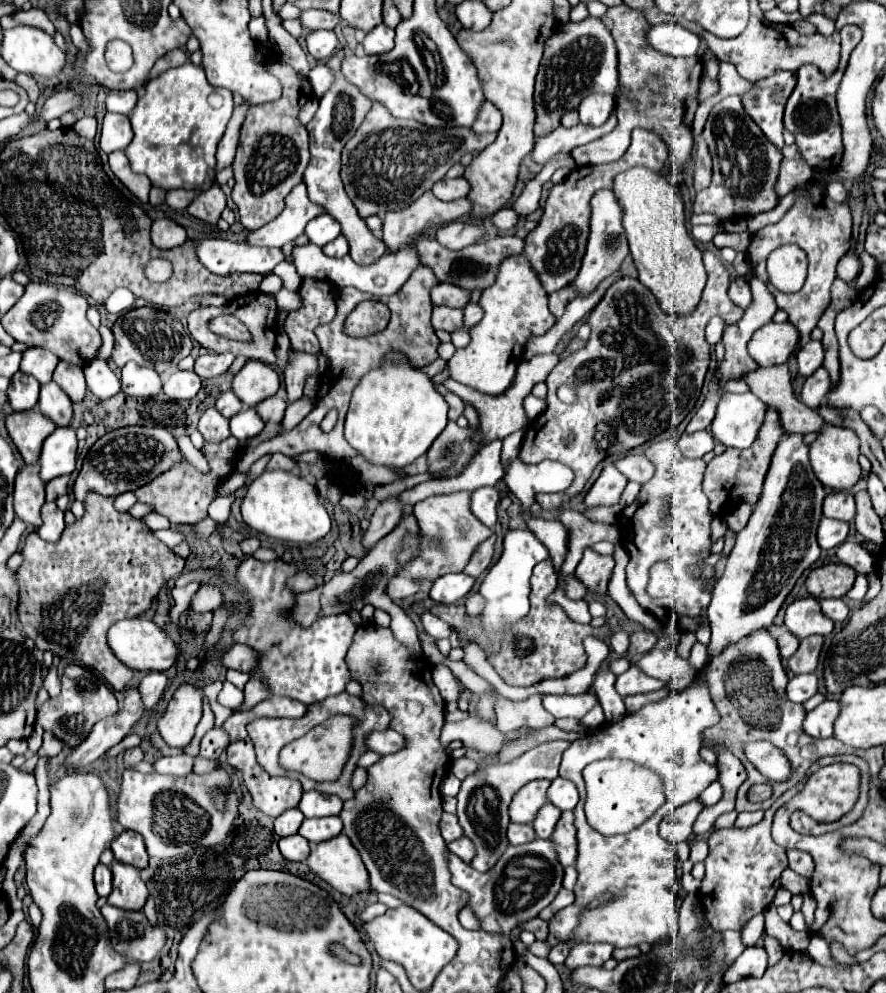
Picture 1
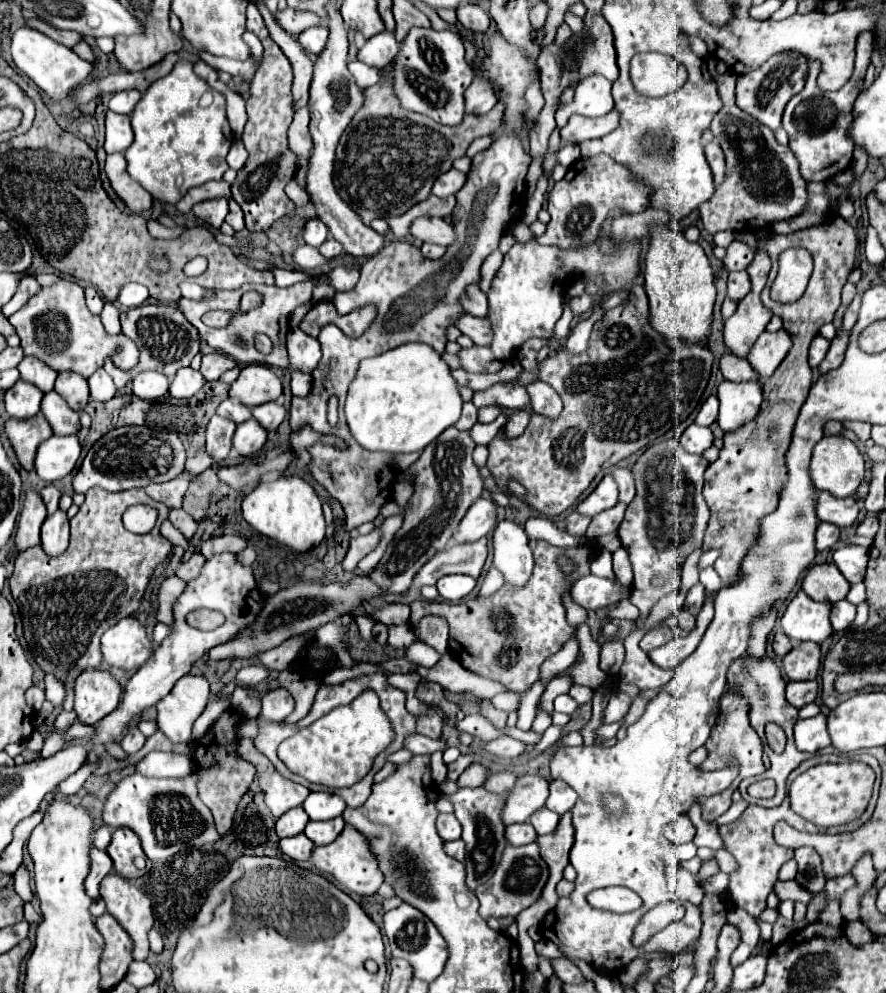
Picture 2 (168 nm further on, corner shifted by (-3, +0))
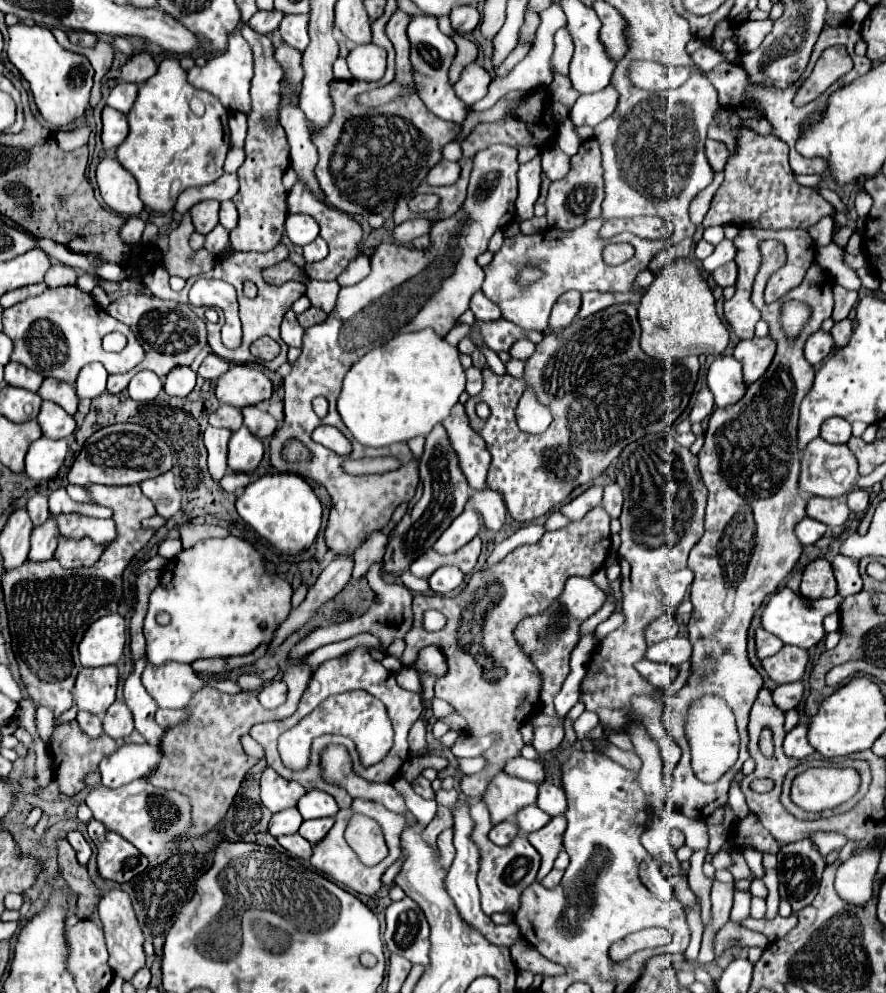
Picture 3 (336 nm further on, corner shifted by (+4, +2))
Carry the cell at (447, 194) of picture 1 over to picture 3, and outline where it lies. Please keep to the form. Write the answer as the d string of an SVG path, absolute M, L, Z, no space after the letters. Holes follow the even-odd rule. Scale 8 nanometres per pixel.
M441 159L431 169L431 173L427 173L427 181L429 181L429 185L451 185L451 183L455 183L459 179L459 173L461 173L459 163Z

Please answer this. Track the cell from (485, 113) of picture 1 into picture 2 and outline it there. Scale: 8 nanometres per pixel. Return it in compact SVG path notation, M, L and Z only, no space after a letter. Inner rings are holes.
M476 77L472 81L464 97L466 97L466 113L472 113L472 115L486 115L498 103L492 85L482 77Z

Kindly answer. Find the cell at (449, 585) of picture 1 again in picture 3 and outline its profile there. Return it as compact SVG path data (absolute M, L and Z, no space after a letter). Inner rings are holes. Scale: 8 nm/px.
M445 565L445 567L439 567L431 577L429 577L429 585L435 593L439 595L445 595L449 591L455 591L459 585L463 583L463 573L453 567L453 565Z

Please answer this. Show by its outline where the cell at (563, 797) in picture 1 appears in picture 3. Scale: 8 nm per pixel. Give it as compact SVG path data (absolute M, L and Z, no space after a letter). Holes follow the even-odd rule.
M541 783L539 785L539 797L537 797L537 807L543 809L549 817L565 815L567 811L567 799L565 791L553 783Z

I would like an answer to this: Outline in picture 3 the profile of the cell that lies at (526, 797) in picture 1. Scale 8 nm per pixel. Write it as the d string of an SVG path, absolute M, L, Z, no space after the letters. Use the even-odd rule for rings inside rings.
M497 773L487 785L481 801L487 805L493 825L511 821L519 809L537 801L537 783Z

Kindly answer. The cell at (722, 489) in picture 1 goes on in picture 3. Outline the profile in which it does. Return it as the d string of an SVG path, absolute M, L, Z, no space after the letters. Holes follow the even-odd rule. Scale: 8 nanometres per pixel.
M773 239L761 241L759 251L761 267L755 277L751 301L769 323L769 337L777 341L777 353L765 375L747 387L747 393L739 403L727 409L717 407L713 411L705 431L705 445L697 455L703 483L709 489L709 501L705 513L705 535L693 547L687 565L695 575L691 583L693 613L687 625L689 641L693 645L693 673L681 691L665 699L663 711L665 729L683 751L675 767L675 783L672 783L669 800L679 813L691 819L707 819L715 809L727 803L729 783L749 757L747 719L759 689L763 687L763 679L747 657L747 629L763 599L793 571L803 549L795 537L795 525L801 517L805 517L807 505L797 489L801 461L797 447L797 419L799 405L809 393L815 377L813 365L803 357L803 345L811 333L821 329L821 323L831 317L833 311L833 277L819 265L813 265L807 271L803 285L787 293L783 301L775 301L771 305L763 303L765 285L773 271L777 271L783 263L779 263L779 245L773 247ZM789 299L809 303L813 309L811 321L795 343L783 335L779 325L781 303ZM707 693L721 695L731 705L741 735L737 763L715 783L703 783L693 773L683 729L687 701L695 701Z

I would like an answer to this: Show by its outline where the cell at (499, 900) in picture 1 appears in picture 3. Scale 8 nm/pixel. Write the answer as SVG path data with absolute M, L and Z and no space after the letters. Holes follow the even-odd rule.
M483 801L471 803L471 819L475 821L475 833L471 837L473 837L475 845L479 845L479 855L481 855L479 873L477 873L477 885L481 891L481 909L485 915L493 915L493 913L511 913L513 915L519 909L519 899L521 899L523 889L527 885L531 885L537 877L541 857L539 857L537 849L527 841L527 837L517 835L515 841L509 843L507 847L499 847L499 845L491 843L491 839L487 835L493 828L493 824Z

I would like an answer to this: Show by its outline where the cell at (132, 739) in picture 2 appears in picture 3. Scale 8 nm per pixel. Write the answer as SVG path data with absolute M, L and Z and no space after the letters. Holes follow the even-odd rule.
M115 701L103 715L103 731L113 739L125 739L133 731L133 715L123 701Z

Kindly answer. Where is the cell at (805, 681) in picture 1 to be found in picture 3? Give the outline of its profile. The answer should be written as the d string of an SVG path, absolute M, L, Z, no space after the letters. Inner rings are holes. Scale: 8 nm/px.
M795 681L795 683L785 683L775 687L773 691L773 703L781 709L781 711L789 711L795 709L801 703L803 697L803 683Z

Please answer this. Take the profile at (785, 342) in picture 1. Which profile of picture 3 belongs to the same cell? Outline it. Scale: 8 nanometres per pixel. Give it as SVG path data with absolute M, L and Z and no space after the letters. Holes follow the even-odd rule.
M767 335L763 339L739 341L735 347L735 359L743 365L743 379L747 385L755 383L771 365L771 357L775 355L775 341Z

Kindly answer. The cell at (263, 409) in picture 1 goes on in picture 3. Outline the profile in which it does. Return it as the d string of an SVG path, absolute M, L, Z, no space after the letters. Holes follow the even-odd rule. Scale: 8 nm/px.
M245 407L243 409L243 417L245 417L245 427L259 439L271 437L277 429L277 421L275 417L271 417L267 411L261 411L257 407Z

